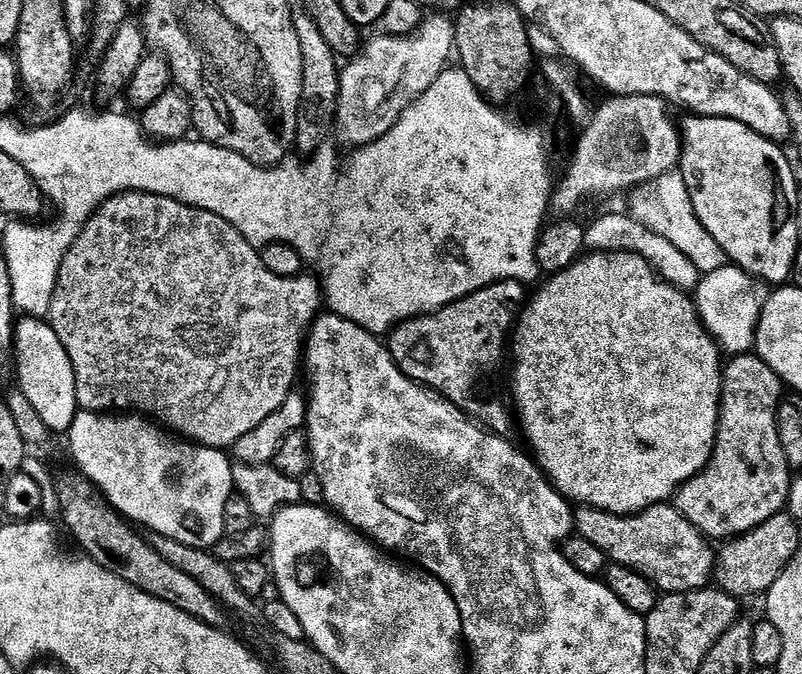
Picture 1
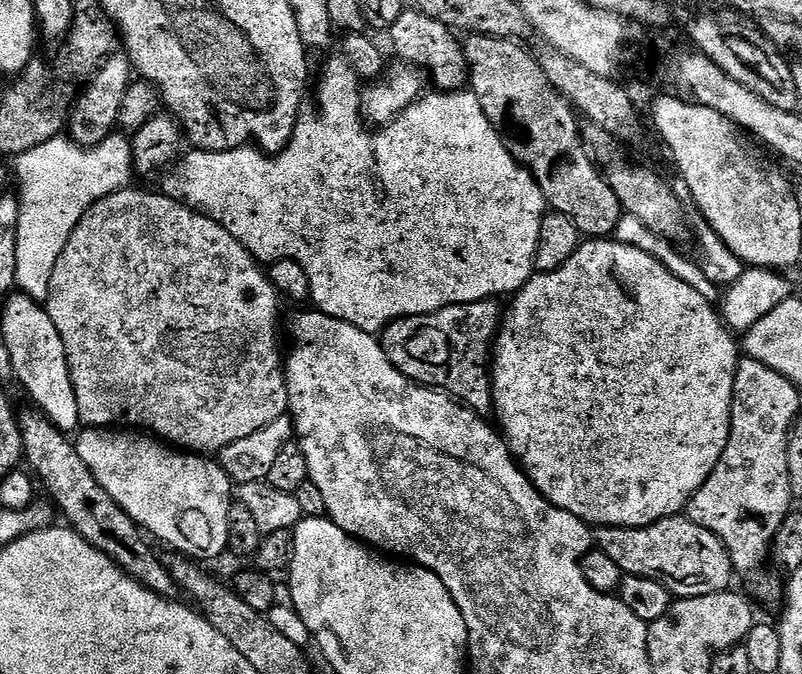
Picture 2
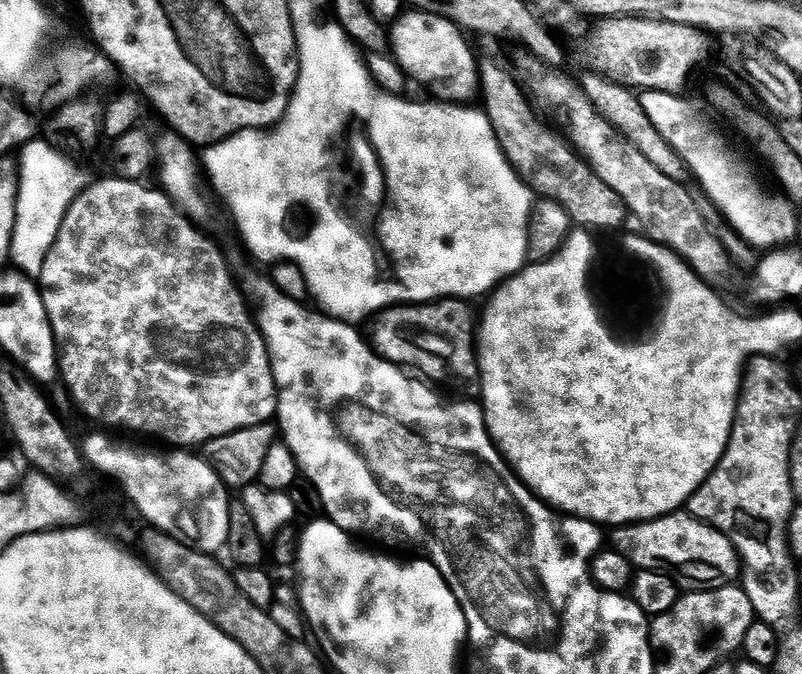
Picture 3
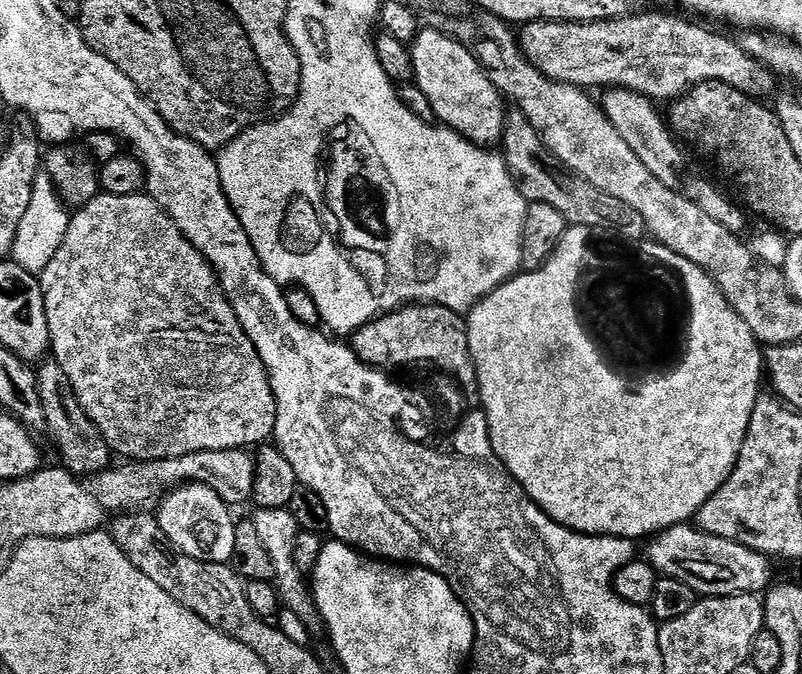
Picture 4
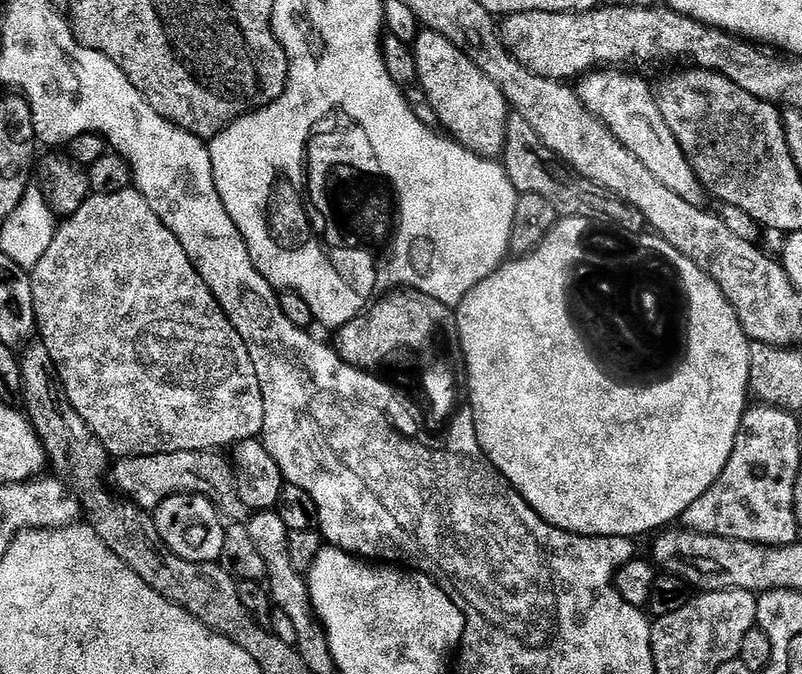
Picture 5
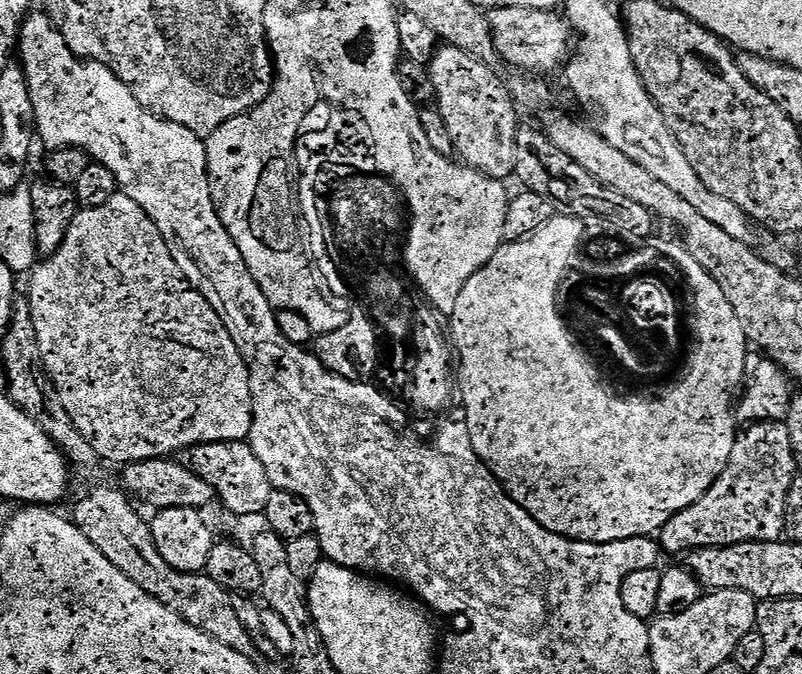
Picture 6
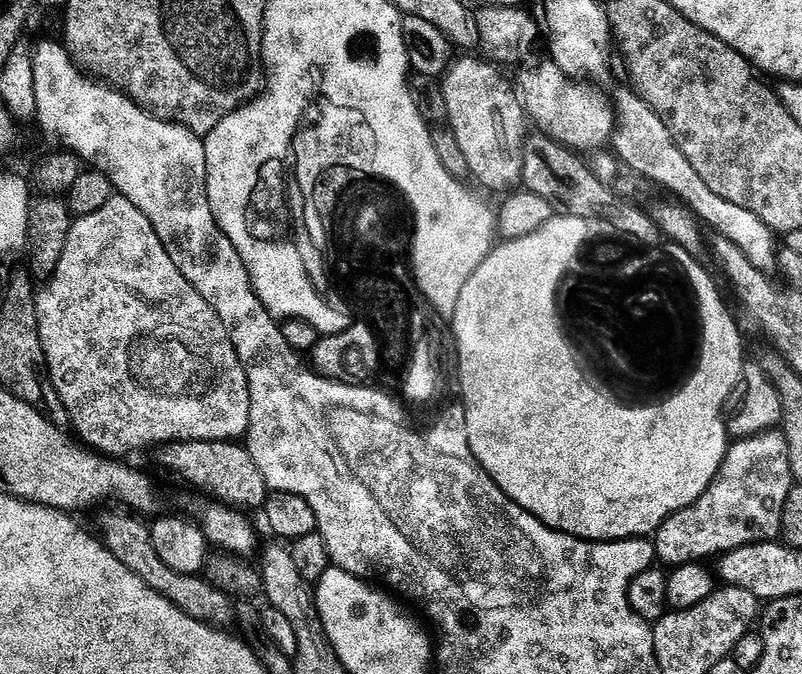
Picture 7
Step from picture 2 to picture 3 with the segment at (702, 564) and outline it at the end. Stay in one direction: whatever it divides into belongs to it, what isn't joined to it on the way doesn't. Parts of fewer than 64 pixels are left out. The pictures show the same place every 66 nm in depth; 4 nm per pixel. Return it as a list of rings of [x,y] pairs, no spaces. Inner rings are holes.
[[[687,511],[671,512],[657,520],[625,527],[622,552],[641,572],[661,572],[671,576],[681,590],[709,592],[735,585],[742,576],[742,556],[718,529],[695,520]]]

